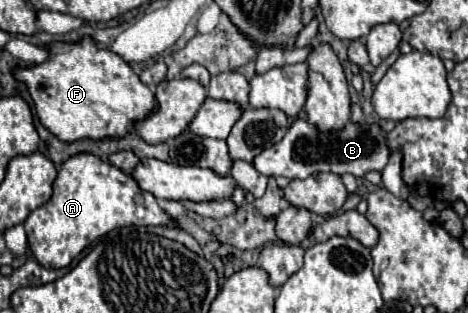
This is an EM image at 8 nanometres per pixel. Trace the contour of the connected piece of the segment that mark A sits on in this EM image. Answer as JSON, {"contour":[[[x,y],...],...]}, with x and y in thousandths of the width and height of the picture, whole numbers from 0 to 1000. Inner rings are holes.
{"contour":[[[173,486],[160,492],[152,505],[143,505],[126,543],[122,543],[122,569],[113,575],[113,626],[100,652],[75,665],[58,703],[53,703],[53,741],[58,741],[58,767],[62,767],[62,792],[71,805],[71,818],[79,824],[79,837],[92,856],[139,856],[152,843],[152,831],[203,760],[259,728],[259,722],[348,722],[348,716],[365,716],[365,690],[335,652],[331,626],[323,613],[310,613],[293,594],[293,581],[267,556],[263,543],[254,543],[250,530],[233,524],[229,511],[190,492],[190,486]]]}

